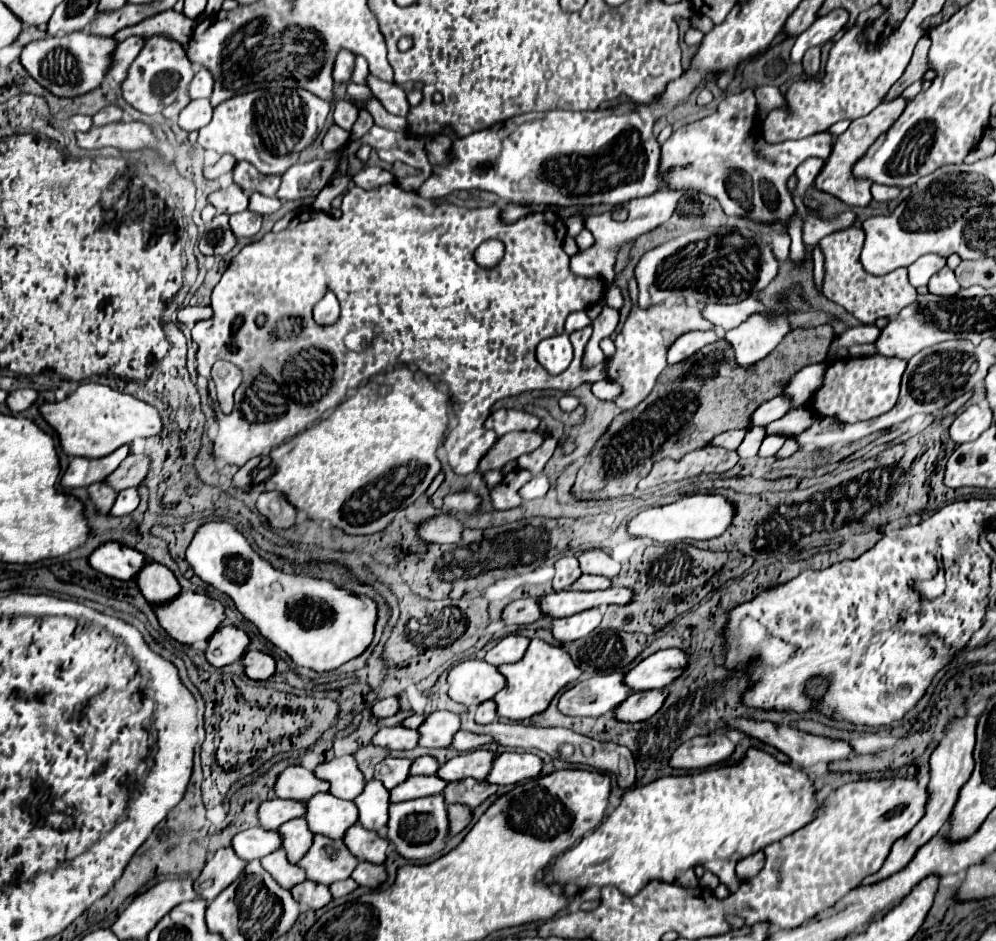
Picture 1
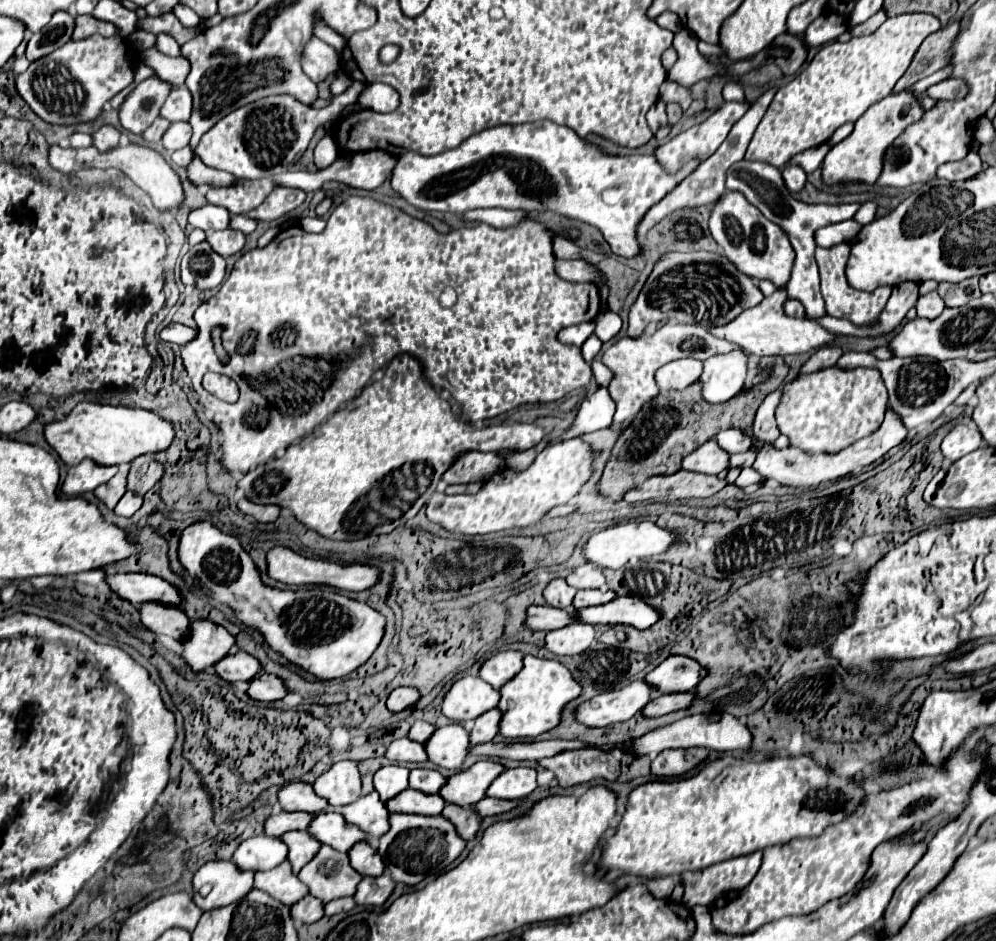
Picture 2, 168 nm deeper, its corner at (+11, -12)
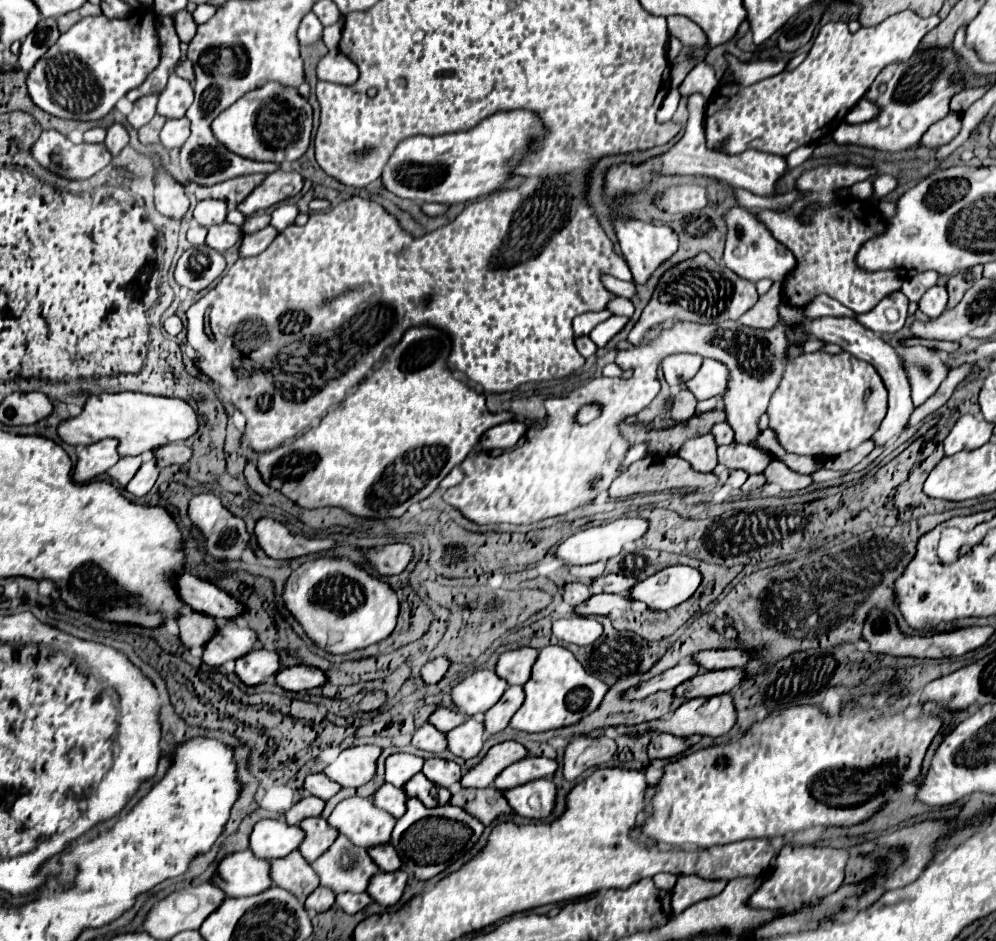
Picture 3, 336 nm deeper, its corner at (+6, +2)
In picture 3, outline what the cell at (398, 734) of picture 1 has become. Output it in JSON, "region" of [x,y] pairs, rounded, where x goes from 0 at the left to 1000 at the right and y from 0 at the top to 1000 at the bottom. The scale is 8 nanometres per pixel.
{"region":[[[426,769],[418,774],[414,782],[414,793],[428,797],[432,801],[442,801],[444,797],[448,797],[448,782],[442,776],[438,776],[434,769]]]}

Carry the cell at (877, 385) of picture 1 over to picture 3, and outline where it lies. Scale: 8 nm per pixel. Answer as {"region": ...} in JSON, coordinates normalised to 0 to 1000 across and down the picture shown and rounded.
{"region":[[[815,374],[791,383],[785,406],[775,419],[771,440],[785,476],[807,485],[841,485],[869,470],[890,442],[892,417],[880,391],[851,374]]]}

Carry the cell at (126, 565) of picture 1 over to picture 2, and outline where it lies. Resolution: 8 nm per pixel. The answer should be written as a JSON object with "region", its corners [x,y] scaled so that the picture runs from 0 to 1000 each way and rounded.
{"region":[[[115,610],[107,612],[107,618],[115,631],[132,642],[160,640],[166,644],[182,644],[184,633],[176,623],[166,618],[164,614],[156,614],[152,610]]]}

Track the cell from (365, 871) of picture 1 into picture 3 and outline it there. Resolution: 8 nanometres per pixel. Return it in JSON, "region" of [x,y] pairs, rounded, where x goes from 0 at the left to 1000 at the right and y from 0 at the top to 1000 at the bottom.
{"region":[[[402,922],[398,927],[378,927],[378,931],[373,931],[371,939],[369,939],[369,950],[386,965],[396,963],[408,942],[410,929]]]}

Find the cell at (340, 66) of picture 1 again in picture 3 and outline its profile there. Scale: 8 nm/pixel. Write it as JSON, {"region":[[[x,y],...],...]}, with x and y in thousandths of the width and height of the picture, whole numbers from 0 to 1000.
{"region":[[[309,13],[299,30],[299,43],[303,49],[313,49],[319,43],[323,43],[323,34],[325,34],[323,23],[317,19],[315,13]]]}

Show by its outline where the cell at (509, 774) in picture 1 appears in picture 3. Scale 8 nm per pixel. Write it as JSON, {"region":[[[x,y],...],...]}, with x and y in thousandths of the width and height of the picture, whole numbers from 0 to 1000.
{"region":[[[530,803],[520,808],[518,812],[512,812],[510,816],[506,816],[500,827],[496,829],[496,837],[498,840],[510,840],[522,833],[528,833],[532,829],[538,827],[546,827],[558,820],[558,810],[552,806],[544,806],[544,803]]]}

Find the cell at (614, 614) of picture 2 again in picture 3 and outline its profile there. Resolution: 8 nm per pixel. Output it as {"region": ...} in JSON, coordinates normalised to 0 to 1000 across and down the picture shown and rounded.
{"region":[[[673,601],[641,618],[633,627],[633,638],[647,640],[653,648],[673,648],[691,638],[703,623],[703,608],[693,601]]]}

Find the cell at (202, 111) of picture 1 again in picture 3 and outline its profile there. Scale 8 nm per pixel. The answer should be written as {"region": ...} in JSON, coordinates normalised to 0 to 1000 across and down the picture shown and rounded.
{"region":[[[171,125],[171,128],[167,128],[167,132],[165,132],[163,140],[161,140],[161,151],[169,159],[173,159],[173,157],[185,153],[189,140],[191,140],[189,125]]]}

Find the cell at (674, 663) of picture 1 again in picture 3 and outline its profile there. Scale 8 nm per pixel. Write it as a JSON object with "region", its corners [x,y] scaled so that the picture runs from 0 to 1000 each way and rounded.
{"region":[[[705,691],[695,695],[695,701],[707,712],[727,712],[727,710],[743,710],[751,704],[753,695],[747,691]]]}

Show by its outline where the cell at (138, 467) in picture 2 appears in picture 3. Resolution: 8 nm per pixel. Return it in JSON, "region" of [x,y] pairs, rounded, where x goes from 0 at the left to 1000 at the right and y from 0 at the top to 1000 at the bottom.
{"region":[[[173,470],[173,472],[165,472],[161,476],[153,478],[153,487],[157,489],[157,495],[163,499],[167,495],[173,493],[187,493],[193,485],[193,478],[185,474],[185,470]]]}

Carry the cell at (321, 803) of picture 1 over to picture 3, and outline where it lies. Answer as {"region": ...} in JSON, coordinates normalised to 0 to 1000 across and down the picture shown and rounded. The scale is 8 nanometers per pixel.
{"region":[[[347,848],[335,859],[329,869],[329,876],[333,880],[363,901],[390,895],[396,874],[398,871],[386,861],[373,857],[369,848]]]}

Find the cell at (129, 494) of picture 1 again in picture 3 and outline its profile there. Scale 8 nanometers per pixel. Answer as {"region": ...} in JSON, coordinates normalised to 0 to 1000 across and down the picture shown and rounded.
{"region":[[[149,489],[149,491],[143,491],[143,495],[139,497],[139,502],[135,504],[135,508],[129,512],[127,521],[135,527],[145,527],[157,512],[159,508],[159,497],[155,493],[155,489]]]}

